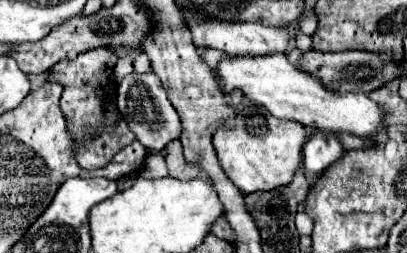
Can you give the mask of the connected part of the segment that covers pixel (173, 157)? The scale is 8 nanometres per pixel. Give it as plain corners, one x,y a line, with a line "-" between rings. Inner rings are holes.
172,141
168,147
166,147
166,163
168,163
168,171
170,171
170,177
176,177
180,181
188,179
188,177
198,177
200,169
196,165
188,165
184,161
184,155
182,155
182,147
180,147
180,141

